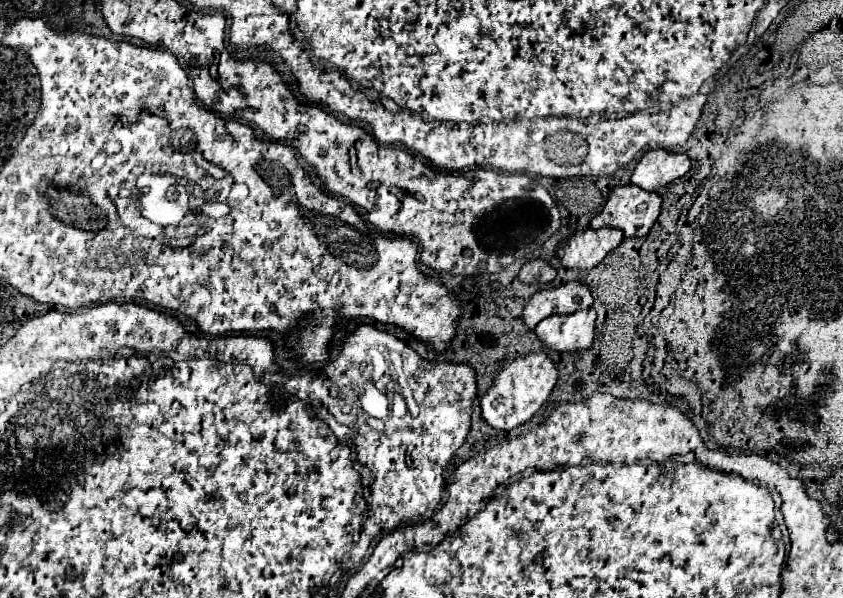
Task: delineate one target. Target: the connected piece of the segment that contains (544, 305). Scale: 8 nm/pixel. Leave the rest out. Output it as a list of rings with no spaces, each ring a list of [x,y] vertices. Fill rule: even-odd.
[[[568,282],[558,288],[536,292],[524,308],[524,324],[534,330],[540,320],[556,314],[574,314],[592,306],[590,290],[584,284]]]

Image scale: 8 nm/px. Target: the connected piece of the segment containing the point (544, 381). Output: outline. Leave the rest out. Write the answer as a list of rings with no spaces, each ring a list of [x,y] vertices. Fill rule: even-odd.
[[[544,352],[528,354],[524,358],[514,360],[512,364],[508,364],[498,374],[492,388],[482,398],[480,406],[482,406],[484,420],[492,428],[498,428],[498,430],[518,428],[520,424],[528,422],[542,408],[542,404],[548,400],[548,396],[550,396],[550,392],[552,392],[552,388],[556,384],[556,378],[558,378],[558,370]]]

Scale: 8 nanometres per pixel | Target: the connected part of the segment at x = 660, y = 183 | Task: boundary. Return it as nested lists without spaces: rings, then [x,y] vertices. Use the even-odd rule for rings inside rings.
[[[648,150],[634,168],[632,184],[642,190],[656,192],[672,180],[688,174],[690,158],[686,154],[672,154],[666,150]]]

